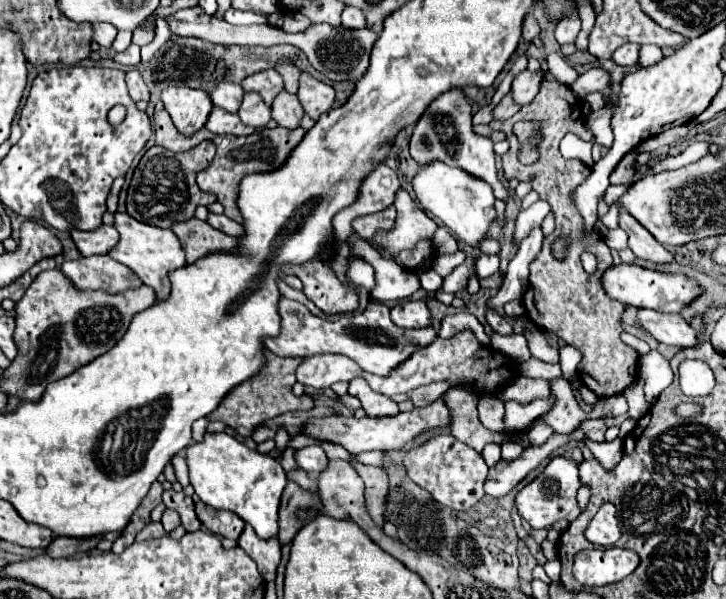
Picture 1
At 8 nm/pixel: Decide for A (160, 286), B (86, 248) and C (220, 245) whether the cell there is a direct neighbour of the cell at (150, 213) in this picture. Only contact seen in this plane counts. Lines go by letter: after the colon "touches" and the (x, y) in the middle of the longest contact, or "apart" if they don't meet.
A: touches (146, 223)
B: apart
C: touches (182, 221)

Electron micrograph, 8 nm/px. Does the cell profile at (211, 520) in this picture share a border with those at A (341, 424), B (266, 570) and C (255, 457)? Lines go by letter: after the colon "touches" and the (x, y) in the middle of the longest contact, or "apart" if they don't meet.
A: apart
B: touches (241, 531)
C: touches (223, 509)

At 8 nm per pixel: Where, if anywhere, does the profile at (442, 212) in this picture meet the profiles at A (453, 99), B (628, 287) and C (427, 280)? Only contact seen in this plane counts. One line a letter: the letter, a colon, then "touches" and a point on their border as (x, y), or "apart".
A: touches (465, 171)
B: apart
C: apart

